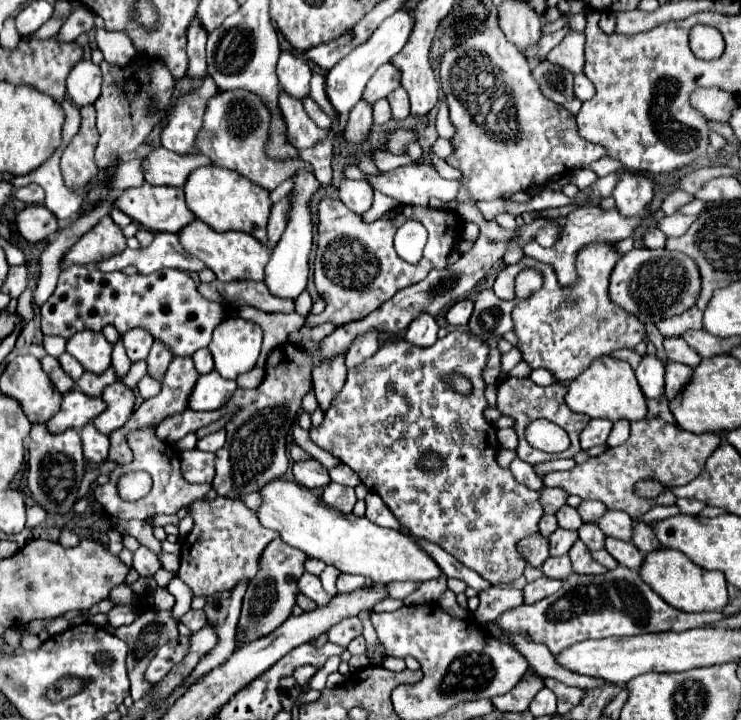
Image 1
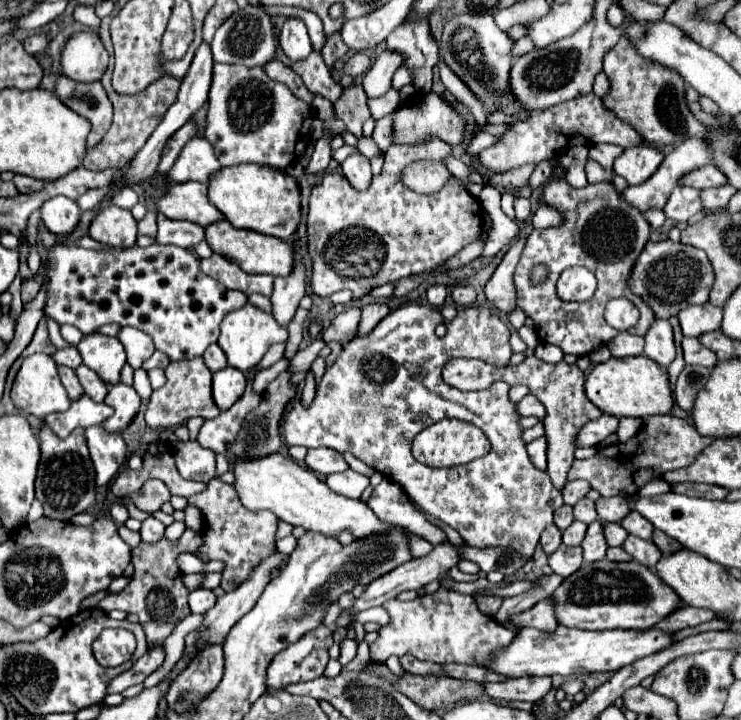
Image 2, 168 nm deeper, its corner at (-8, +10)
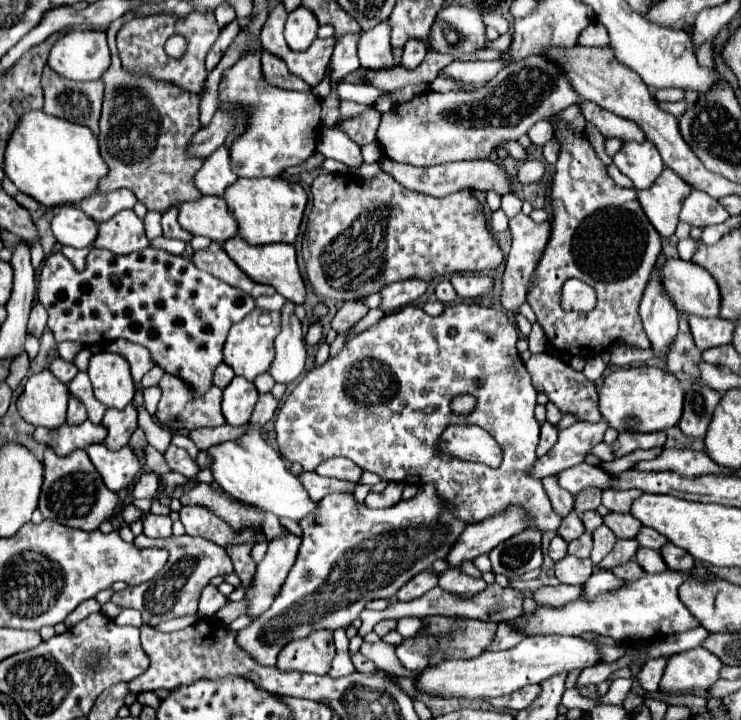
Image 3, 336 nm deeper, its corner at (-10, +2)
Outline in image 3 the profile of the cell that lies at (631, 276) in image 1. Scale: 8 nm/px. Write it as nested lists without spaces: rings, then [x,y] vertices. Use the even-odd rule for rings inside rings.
[[[668,258],[662,264],[660,276],[664,292],[678,312],[704,318],[712,318],[718,314],[718,284],[702,266],[680,258]]]

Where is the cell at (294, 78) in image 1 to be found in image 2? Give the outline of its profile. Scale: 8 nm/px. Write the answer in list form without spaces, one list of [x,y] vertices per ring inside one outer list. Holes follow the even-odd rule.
[[[286,18],[280,32],[280,46],[290,60],[304,60],[312,52],[312,42],[306,24],[300,18]]]

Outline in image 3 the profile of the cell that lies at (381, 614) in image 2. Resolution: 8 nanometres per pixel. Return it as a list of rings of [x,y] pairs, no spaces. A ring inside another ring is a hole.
[[[400,618],[396,632],[402,634],[402,638],[412,638],[416,636],[416,632],[422,628],[422,620],[420,618]]]

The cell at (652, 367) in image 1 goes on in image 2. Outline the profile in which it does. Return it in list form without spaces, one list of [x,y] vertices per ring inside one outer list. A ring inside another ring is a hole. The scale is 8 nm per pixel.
[[[656,318],[652,322],[652,328],[648,328],[648,334],[644,336],[644,340],[646,340],[644,354],[648,358],[652,358],[664,368],[674,360],[676,346],[674,346],[674,336],[672,336],[672,324],[668,320]]]

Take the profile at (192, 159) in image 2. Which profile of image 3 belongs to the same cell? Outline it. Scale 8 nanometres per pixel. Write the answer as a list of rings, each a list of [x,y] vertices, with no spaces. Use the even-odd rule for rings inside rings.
[[[220,146],[208,158],[204,158],[202,168],[194,174],[194,184],[202,194],[222,196],[224,190],[236,182],[236,174],[230,168],[228,148]]]

